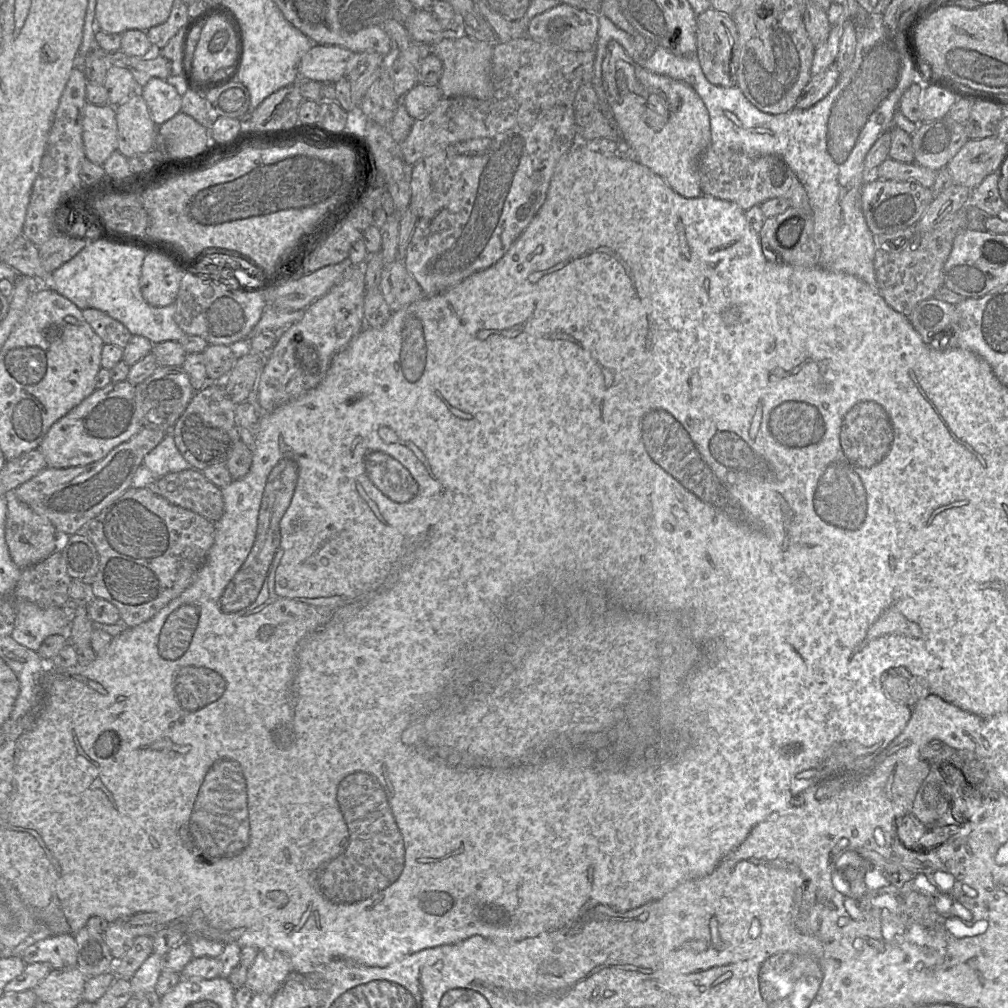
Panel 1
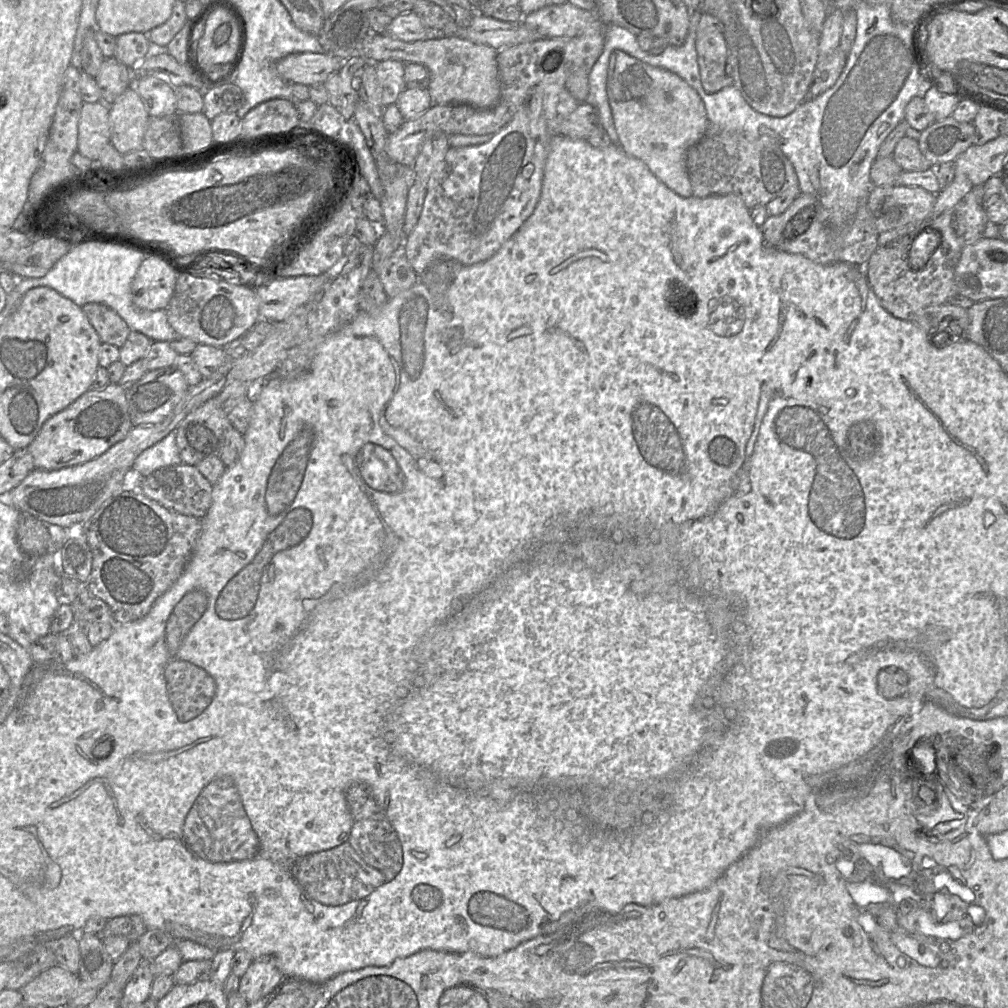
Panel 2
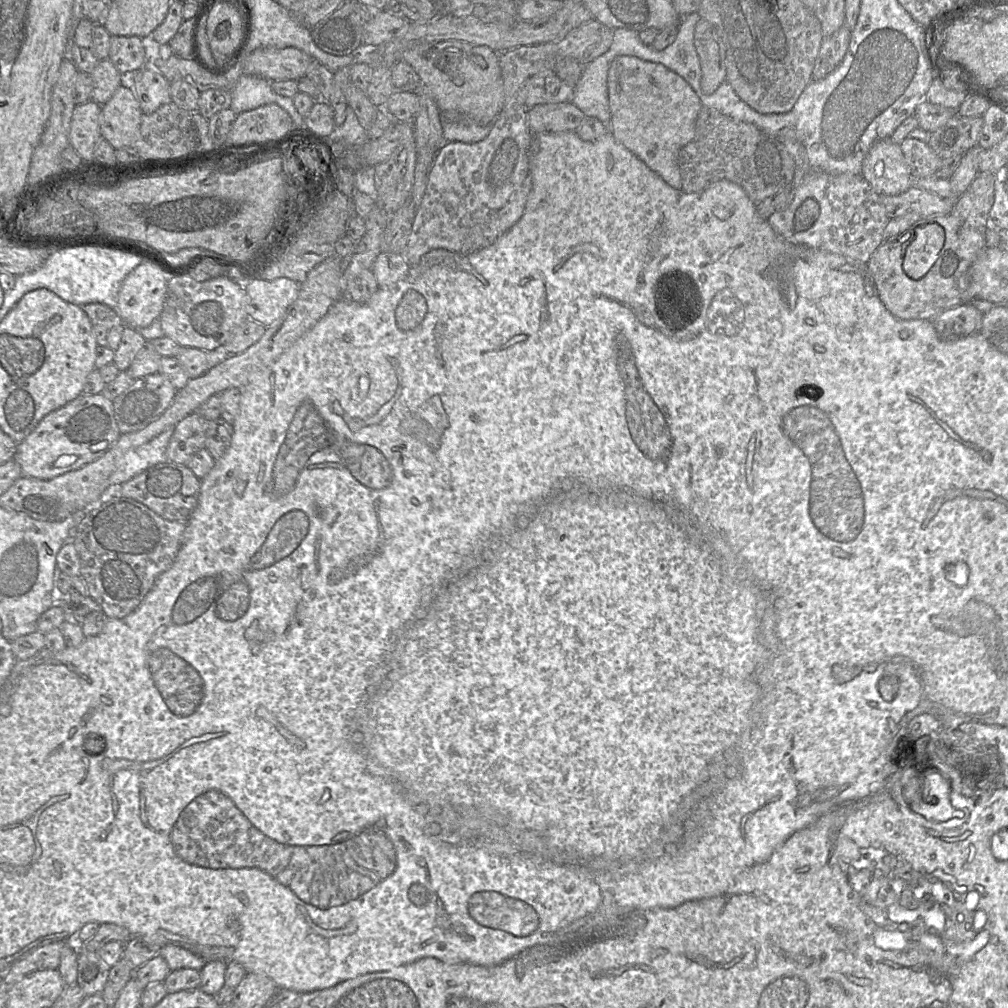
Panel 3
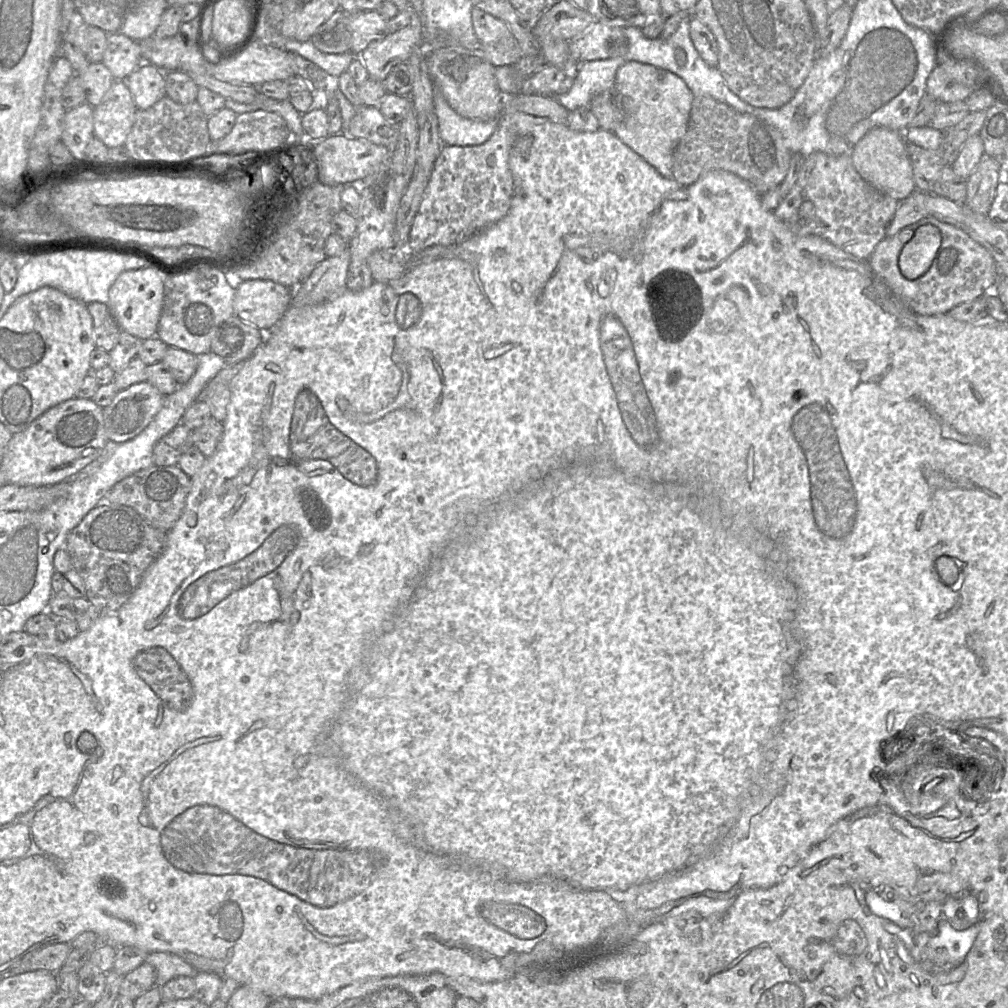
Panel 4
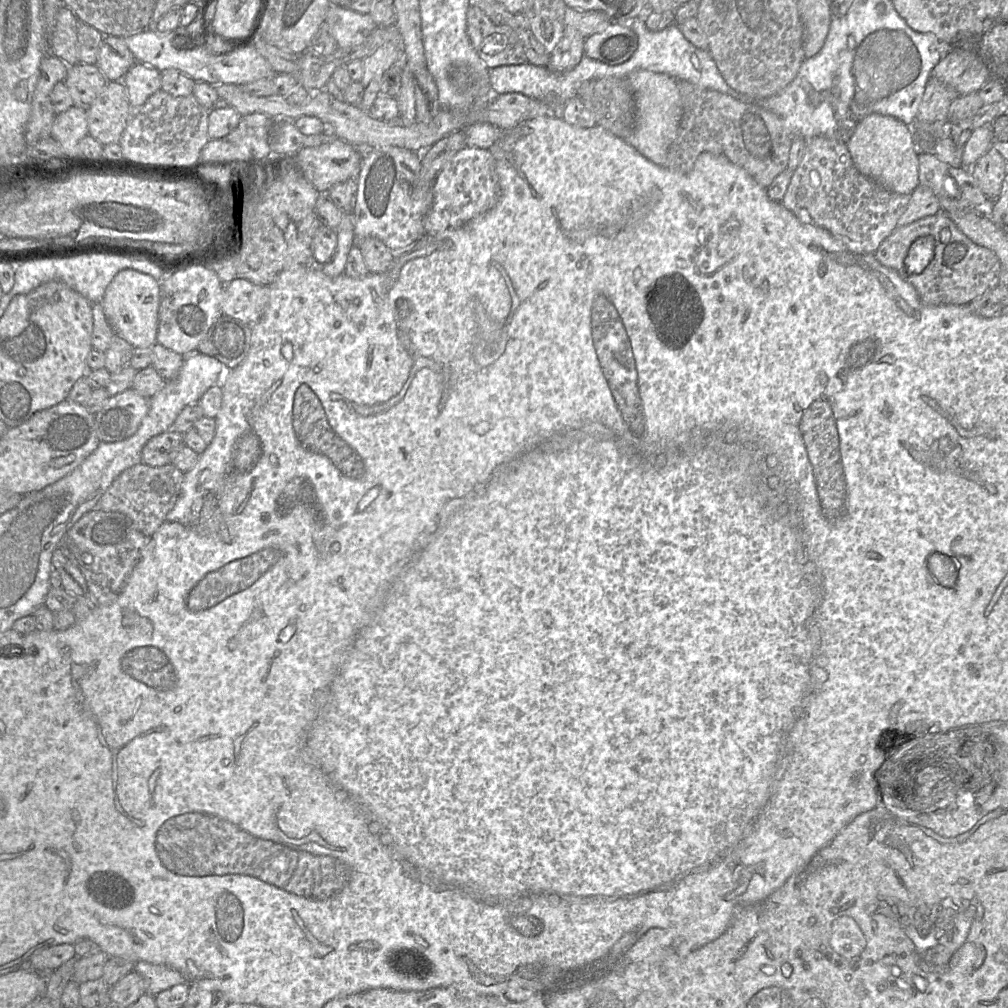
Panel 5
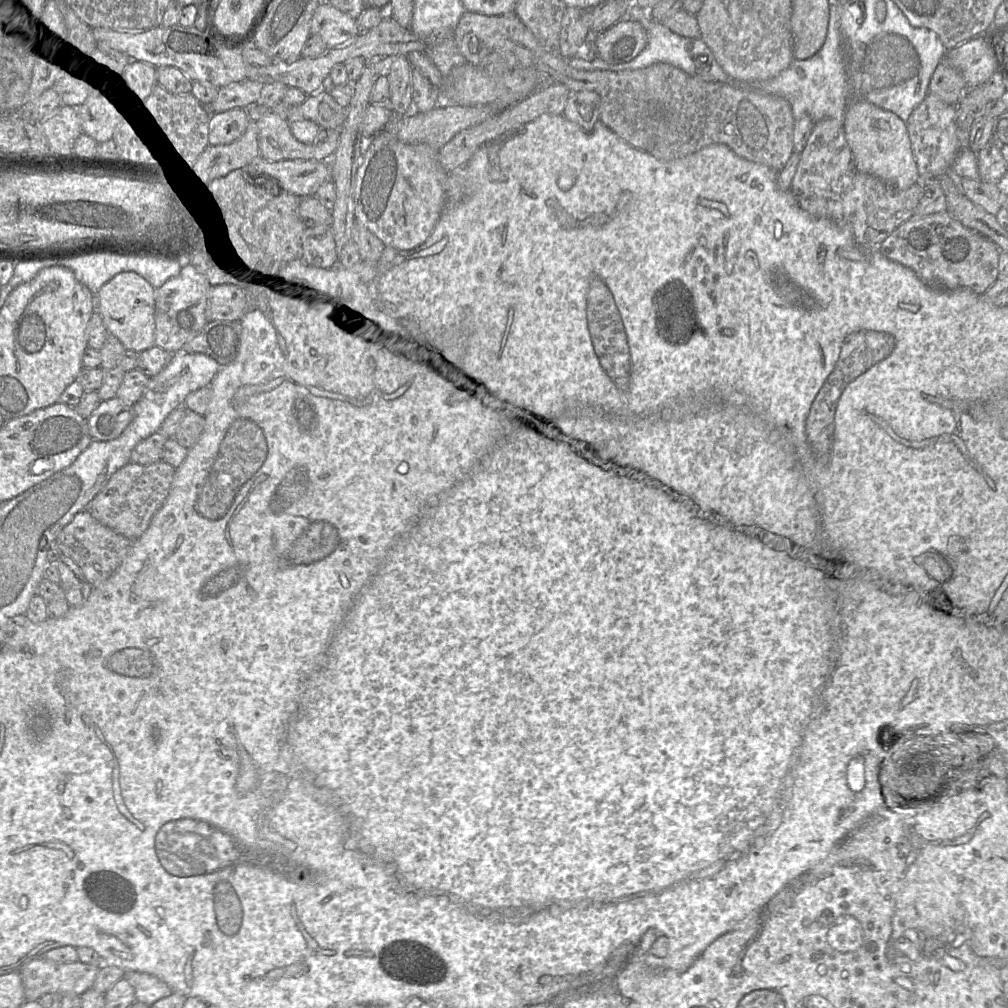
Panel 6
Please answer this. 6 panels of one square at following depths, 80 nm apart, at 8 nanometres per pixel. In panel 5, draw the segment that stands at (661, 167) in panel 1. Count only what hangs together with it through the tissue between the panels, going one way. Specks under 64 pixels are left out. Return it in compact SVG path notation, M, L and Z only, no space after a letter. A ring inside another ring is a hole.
M635 70L626 77L635 103L635 125L632 134L623 139L658 166L666 166L667 151L678 135L682 118L682 99L677 79L659 72Z

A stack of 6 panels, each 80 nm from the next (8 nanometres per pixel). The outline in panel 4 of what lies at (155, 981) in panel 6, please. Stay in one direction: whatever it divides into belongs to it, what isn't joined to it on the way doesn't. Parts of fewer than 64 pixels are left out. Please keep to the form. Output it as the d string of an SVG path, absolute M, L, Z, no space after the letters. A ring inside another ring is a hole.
M170 952L149 953L146 963L151 964L156 971L157 987L162 987L165 983L178 976L188 976L194 978L199 971L182 957Z

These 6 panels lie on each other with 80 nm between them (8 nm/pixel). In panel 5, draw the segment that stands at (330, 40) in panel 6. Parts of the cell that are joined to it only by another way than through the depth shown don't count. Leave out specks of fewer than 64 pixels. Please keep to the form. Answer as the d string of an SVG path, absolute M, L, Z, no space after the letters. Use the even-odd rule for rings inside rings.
M331 3L325 23L339 48L361 44L377 27L370 14L361 14Z

